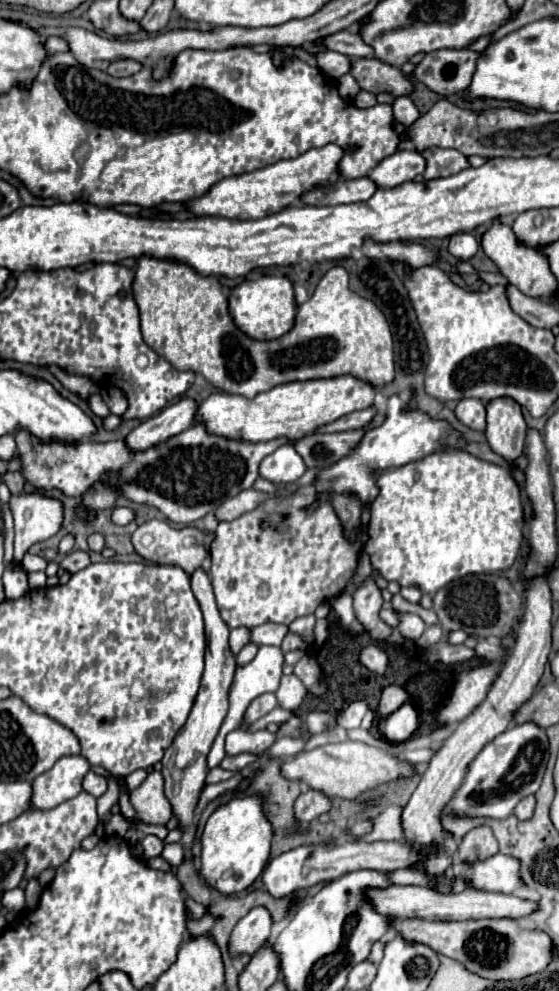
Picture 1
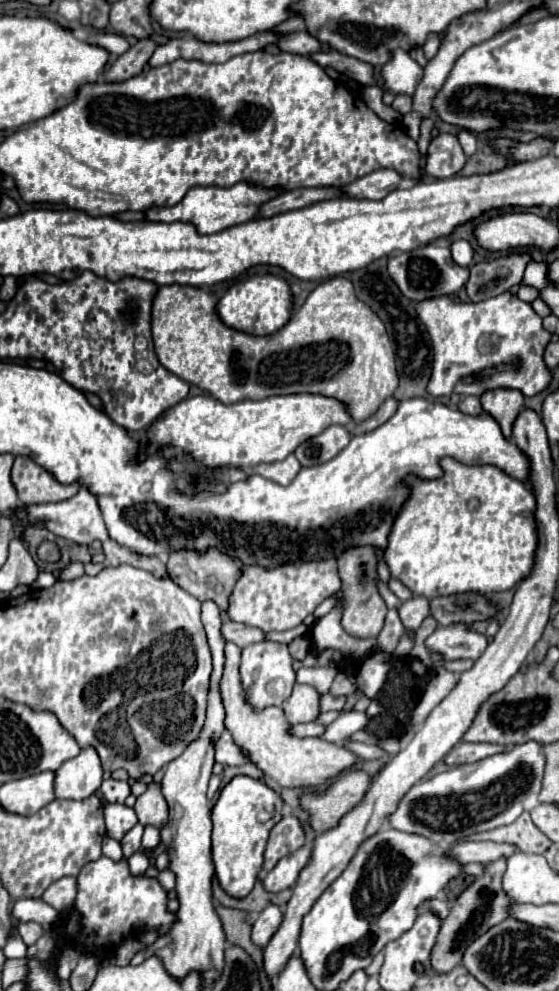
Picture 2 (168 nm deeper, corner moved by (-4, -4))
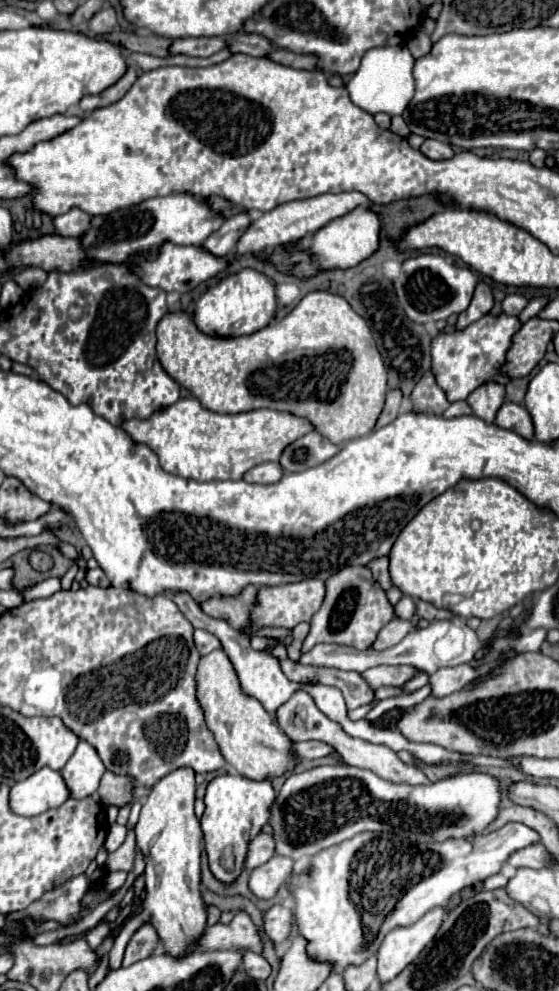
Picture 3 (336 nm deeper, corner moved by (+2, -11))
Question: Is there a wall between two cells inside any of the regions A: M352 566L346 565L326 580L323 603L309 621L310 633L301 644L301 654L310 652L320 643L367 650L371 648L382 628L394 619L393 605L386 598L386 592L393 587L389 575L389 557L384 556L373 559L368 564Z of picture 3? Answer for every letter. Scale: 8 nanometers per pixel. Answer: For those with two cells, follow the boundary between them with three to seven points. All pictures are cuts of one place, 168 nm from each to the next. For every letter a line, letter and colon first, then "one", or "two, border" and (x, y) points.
A: two, border (367, 564), (366, 566), (371, 571), (372, 577), (385, 592)

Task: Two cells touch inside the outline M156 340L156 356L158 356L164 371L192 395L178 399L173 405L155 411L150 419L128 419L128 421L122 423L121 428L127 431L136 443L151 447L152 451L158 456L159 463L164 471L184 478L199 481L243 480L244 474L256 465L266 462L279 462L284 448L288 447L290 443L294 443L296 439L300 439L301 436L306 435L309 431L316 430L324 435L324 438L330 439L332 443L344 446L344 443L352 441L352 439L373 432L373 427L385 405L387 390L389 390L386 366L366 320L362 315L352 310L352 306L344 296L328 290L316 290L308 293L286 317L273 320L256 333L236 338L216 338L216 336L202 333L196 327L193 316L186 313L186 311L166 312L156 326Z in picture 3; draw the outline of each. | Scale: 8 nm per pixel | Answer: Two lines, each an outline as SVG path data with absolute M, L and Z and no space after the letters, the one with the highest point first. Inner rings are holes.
M316 290L308 293L286 317L273 320L273 322L261 328L260 331L256 331L256 333L236 338L216 338L216 336L202 333L202 331L196 327L193 316L186 313L186 311L166 312L156 326L156 340L156 356L158 356L164 371L166 371L178 385L181 385L181 387L189 391L193 397L196 397L205 409L222 414L244 413L245 411L263 408L275 409L275 411L286 411L293 415L308 418L318 433L321 433L324 435L324 438L330 439L332 443L336 443L336 445L339 446L344 446L344 443L352 441L352 439L362 437L363 435L369 435L370 432L373 432L373 427L385 405L387 390L389 390L386 366L382 359L382 355L380 355L380 351L378 351L376 340L372 336L372 330L370 330L366 320L362 315L352 310L352 306L344 296L329 292L328 290Z
M193 395L178 399L173 405L155 411L150 419L128 419L122 423L121 428L127 431L136 443L151 447L164 471L199 481L243 480L244 474L256 465L279 462L285 447L315 430L308 418L275 409L253 409L237 414L215 413L205 409Z

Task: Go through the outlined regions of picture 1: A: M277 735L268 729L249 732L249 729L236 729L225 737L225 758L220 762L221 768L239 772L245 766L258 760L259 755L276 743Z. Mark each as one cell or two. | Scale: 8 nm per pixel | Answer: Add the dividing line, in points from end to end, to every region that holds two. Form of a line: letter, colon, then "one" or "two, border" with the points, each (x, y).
A: two, border (226, 755), (235, 755), (244, 751), (258, 755)

